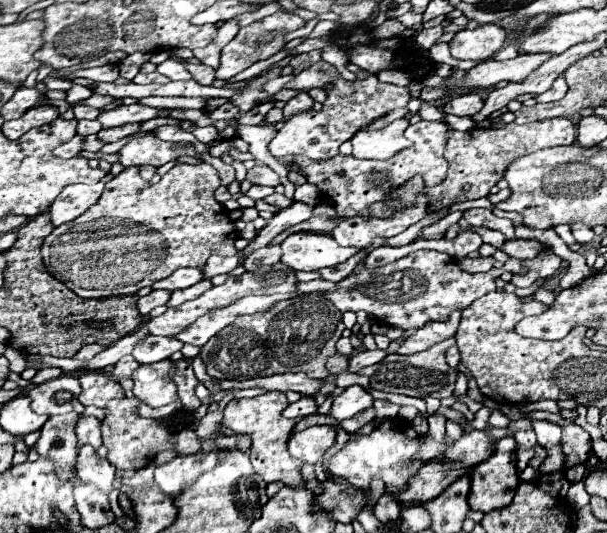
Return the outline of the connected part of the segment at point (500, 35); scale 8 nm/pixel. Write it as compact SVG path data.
M479 26L479 28L465 28L455 34L449 42L451 56L457 60L491 60L493 54L503 48L507 40L507 32L499 26Z

